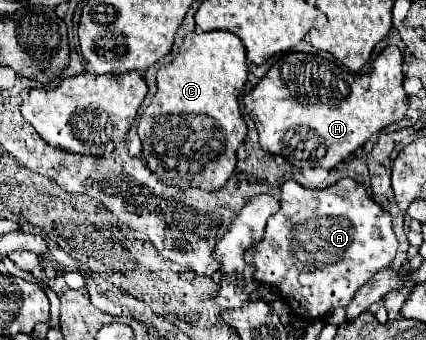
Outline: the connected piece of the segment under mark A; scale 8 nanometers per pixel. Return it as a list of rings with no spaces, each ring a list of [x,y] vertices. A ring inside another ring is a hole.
[[[341,178],[329,188],[311,190],[295,180],[287,180],[281,188],[281,208],[267,222],[263,240],[247,254],[247,262],[255,264],[255,278],[273,286],[291,306],[295,316],[303,320],[323,318],[339,306],[349,306],[355,292],[381,268],[389,266],[397,252],[397,238],[391,228],[391,216],[371,200],[365,186],[353,178]]]

